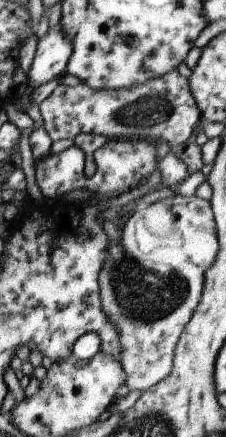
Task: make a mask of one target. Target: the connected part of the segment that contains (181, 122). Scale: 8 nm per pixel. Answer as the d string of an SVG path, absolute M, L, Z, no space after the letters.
M176 69L142 84L116 90L96 90L82 82L75 87L59 84L38 104L38 109L42 116L42 127L52 142L60 139L73 140L80 133L92 133L103 135L107 140L146 140L157 143L162 141L172 147L186 143L200 117L200 111L190 94L187 79L177 73Z

